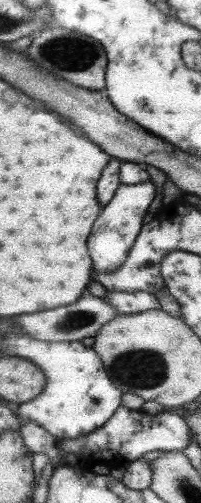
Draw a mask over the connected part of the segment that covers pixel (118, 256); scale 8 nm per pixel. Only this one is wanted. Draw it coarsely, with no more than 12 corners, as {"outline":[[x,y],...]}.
{"outline":[[121,184],[91,234],[95,272],[130,254],[157,188]]}

